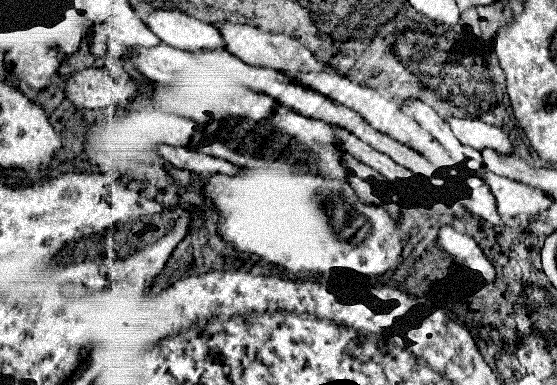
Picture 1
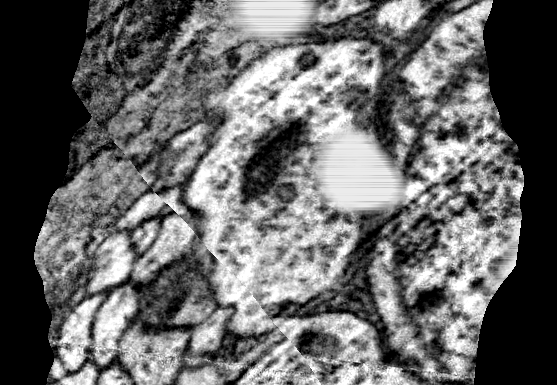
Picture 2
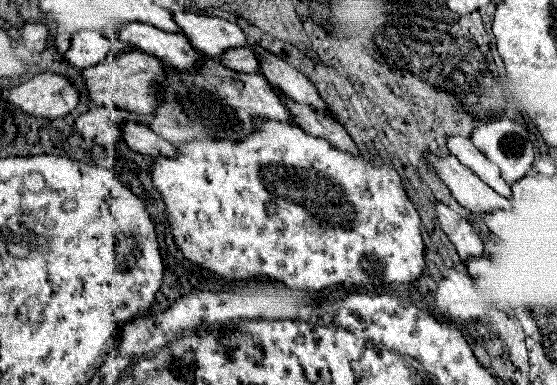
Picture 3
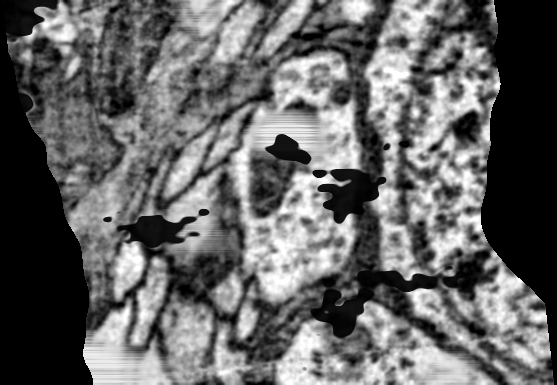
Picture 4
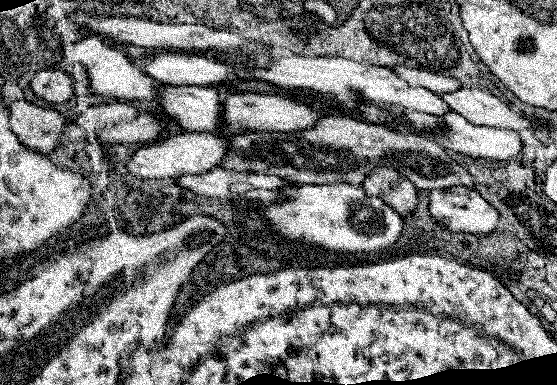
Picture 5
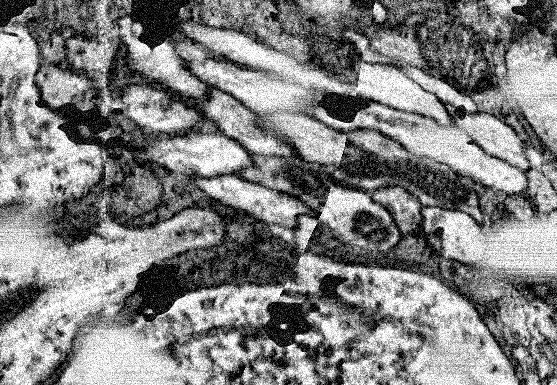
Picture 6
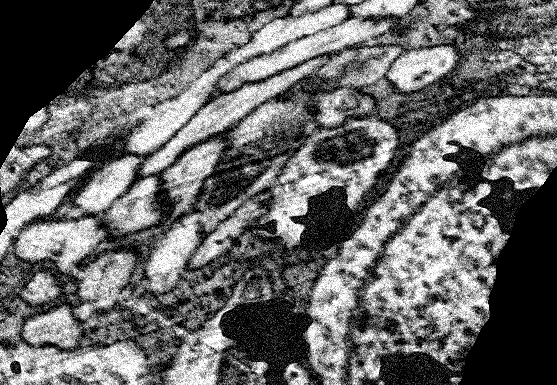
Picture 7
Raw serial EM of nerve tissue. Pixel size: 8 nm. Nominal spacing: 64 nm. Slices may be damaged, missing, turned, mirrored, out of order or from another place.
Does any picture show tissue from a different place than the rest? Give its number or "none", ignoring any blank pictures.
none

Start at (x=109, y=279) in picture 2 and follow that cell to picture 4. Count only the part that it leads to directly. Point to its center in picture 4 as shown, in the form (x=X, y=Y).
(x=127, y=271)

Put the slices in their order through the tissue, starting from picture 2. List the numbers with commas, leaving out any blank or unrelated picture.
2, 3, 4, 1, 7, 5, 6

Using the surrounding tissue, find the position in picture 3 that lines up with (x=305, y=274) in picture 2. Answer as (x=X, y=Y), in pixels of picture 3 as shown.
(x=192, y=238)

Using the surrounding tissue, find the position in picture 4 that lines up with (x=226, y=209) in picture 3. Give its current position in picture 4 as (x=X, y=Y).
(x=301, y=243)

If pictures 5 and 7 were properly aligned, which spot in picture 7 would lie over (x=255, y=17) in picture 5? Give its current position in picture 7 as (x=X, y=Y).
(x=136, y=88)

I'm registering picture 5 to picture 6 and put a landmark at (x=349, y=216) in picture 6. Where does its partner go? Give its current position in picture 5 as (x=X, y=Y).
(x=351, y=217)

